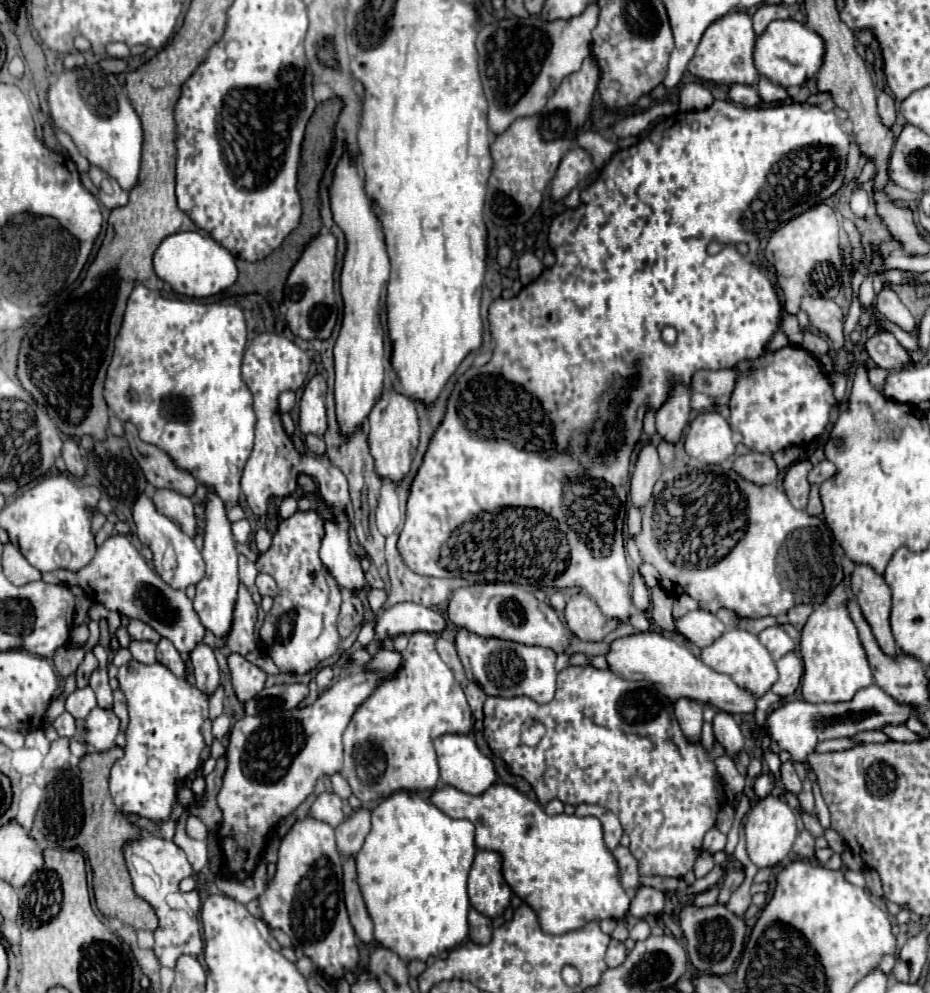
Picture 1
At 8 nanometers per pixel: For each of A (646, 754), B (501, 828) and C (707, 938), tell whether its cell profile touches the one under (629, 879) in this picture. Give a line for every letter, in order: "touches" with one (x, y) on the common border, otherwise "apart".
A: touches (635, 859)
B: touches (619, 872)
C: apart

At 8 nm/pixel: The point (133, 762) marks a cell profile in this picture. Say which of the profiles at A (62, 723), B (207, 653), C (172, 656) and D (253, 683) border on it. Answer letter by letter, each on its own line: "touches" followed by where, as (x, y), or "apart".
A: apart
B: touches (200, 689)
C: touches (171, 670)
D: apart

